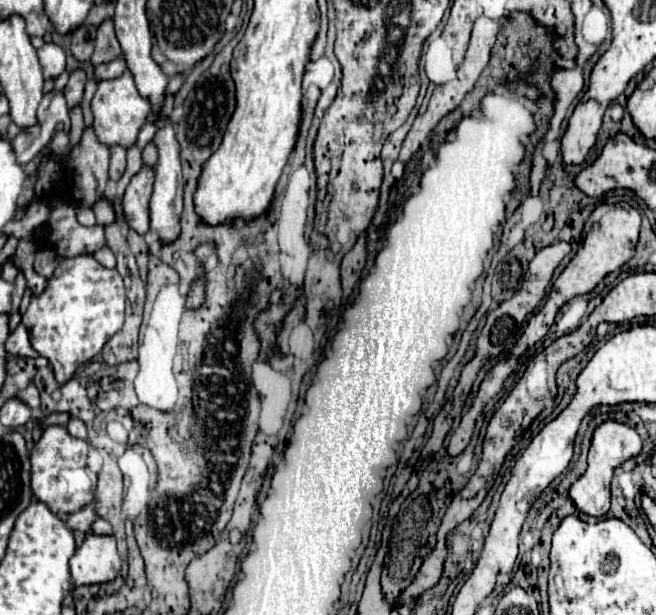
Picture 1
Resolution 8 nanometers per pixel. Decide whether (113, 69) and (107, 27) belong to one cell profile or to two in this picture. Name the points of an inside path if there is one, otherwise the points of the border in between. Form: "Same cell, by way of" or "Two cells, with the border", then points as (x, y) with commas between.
Two cells, with the border (93, 68), (98, 67), (100, 64), (111, 62), (112, 60), (114, 60), (114, 58), (123, 57)

